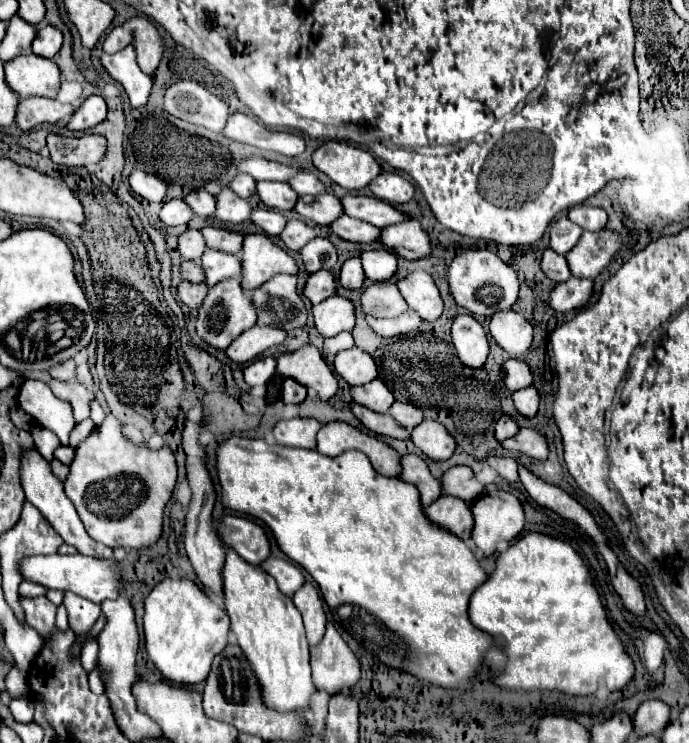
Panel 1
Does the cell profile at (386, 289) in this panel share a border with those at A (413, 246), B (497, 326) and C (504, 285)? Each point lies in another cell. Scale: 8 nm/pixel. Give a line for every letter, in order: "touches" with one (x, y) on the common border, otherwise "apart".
A: apart
B: apart
C: apart

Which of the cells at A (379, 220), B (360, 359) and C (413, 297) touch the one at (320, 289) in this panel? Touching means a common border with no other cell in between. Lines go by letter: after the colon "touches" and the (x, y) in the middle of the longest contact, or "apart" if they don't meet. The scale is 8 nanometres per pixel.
A: apart
B: apart
C: apart

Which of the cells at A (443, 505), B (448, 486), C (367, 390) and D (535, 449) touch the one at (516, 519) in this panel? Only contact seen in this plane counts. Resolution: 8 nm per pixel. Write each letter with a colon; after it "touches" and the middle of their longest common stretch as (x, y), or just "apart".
A: touches (473, 521)
B: touches (477, 496)
C: apart
D: apart

